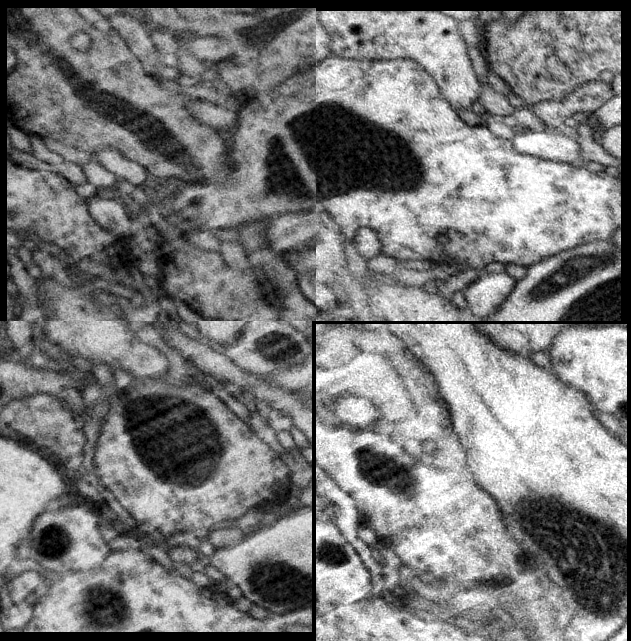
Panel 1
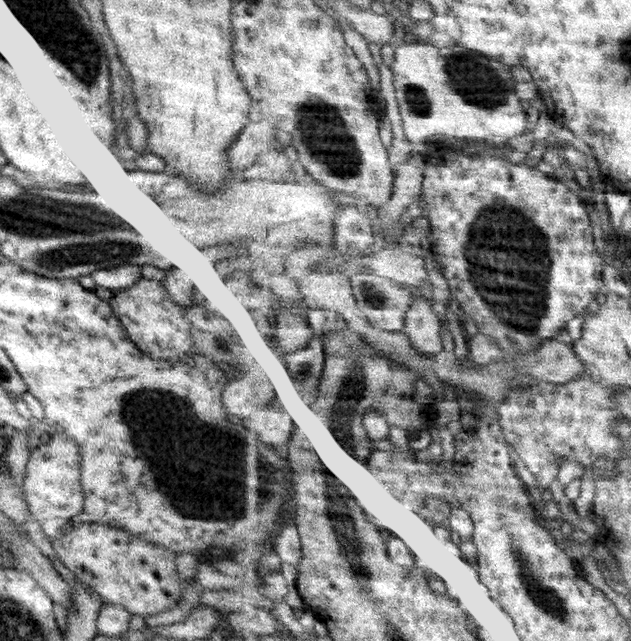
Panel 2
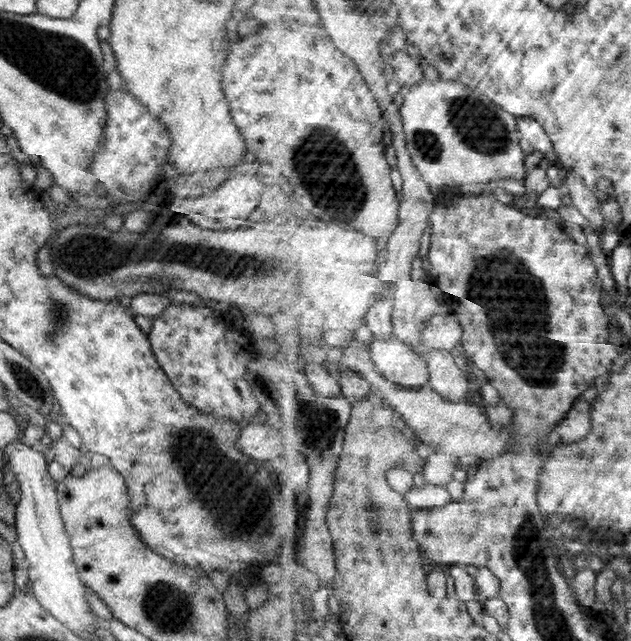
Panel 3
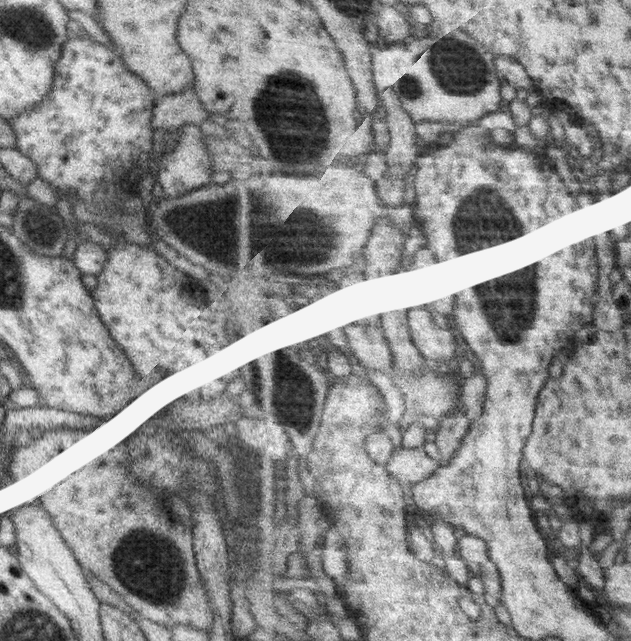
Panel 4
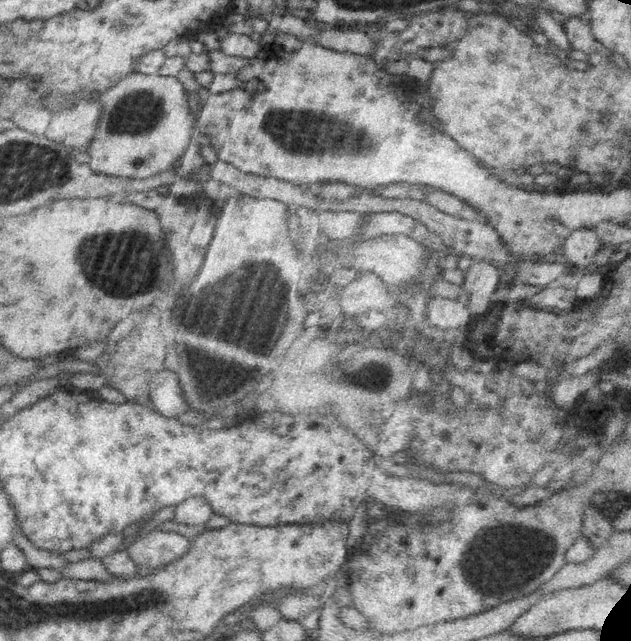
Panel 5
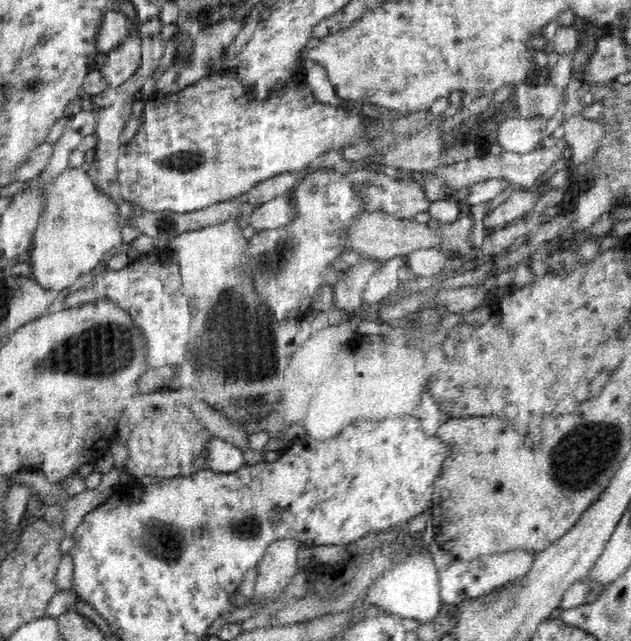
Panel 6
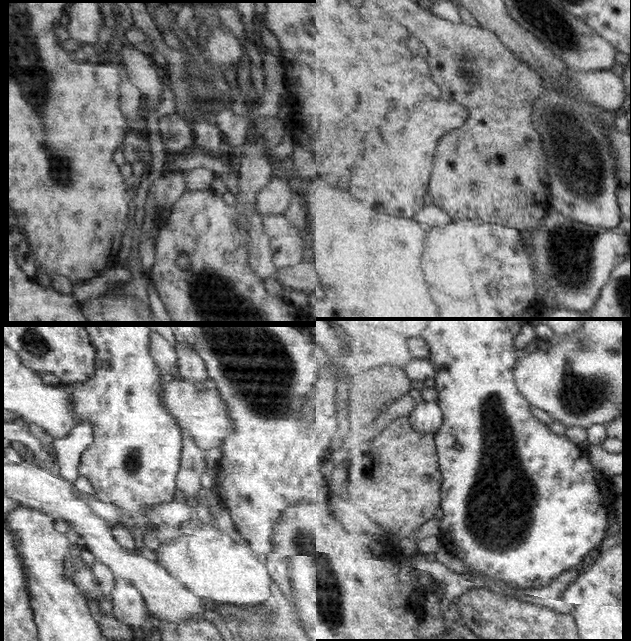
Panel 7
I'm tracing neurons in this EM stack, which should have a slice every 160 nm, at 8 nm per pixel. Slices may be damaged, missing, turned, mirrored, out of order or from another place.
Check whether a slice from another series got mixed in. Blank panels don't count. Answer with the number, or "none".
none

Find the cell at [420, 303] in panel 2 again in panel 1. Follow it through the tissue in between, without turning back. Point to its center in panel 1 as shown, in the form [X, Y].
[222, 324]

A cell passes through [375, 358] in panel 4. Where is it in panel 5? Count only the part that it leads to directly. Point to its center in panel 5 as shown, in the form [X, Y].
[366, 291]

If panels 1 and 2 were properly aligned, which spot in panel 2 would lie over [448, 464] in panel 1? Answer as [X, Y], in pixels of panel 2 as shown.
[273, 121]

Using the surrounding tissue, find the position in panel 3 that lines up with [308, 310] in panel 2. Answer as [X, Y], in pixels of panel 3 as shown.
[333, 361]

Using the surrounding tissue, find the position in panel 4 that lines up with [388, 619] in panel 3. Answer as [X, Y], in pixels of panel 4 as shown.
[369, 580]

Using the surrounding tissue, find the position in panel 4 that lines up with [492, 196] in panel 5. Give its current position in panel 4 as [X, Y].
[498, 450]

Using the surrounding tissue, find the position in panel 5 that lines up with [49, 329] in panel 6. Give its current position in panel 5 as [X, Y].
[76, 215]

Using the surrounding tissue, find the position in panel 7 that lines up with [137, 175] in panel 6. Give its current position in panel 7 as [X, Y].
[144, 483]

